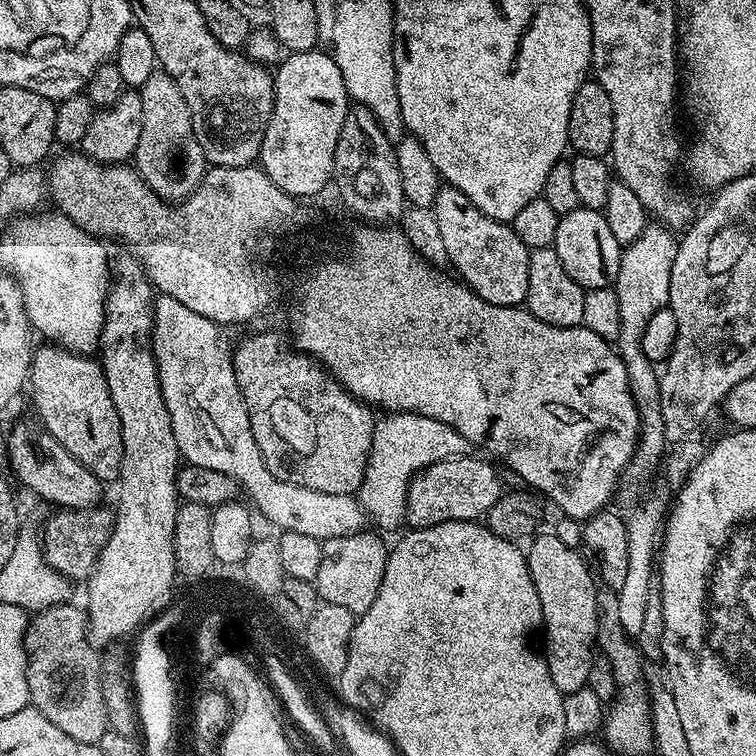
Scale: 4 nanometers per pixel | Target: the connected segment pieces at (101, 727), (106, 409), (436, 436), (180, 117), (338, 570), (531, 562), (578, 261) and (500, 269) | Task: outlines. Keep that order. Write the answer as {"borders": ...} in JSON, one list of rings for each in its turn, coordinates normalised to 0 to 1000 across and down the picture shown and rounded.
{"borders":[[[[86,796],[44,813],[32,840],[33,862],[37,864],[36,910],[41,933],[60,946],[77,966],[103,981],[131,985],[135,974],[144,966],[138,956],[138,934],[130,918],[127,873],[122,865],[126,853],[115,832],[115,813],[106,803]]],[[[78,458],[49,459],[42,467],[40,488],[40,519],[48,533],[48,545],[53,549],[57,570],[65,571],[98,607],[108,611],[114,622],[119,622],[135,638],[152,636],[159,628],[164,591],[161,590],[161,569],[156,542],[151,542],[151,526],[146,526],[146,516],[140,511],[138,488],[126,475],[115,470],[93,466]]],[[[520,545],[507,553],[509,556],[499,554],[492,567],[492,594],[474,660],[483,684],[491,685],[491,689],[493,685],[499,700],[533,700],[541,638],[552,624],[585,611],[587,607],[582,604],[582,598],[603,602],[603,571],[593,561],[554,550],[550,545]]],[[[209,93],[193,103],[183,119],[188,130],[188,183],[183,183],[177,221],[198,251],[220,267],[242,267],[267,241],[272,213],[267,193],[257,177],[257,161],[251,156],[251,140],[241,130],[241,119],[221,95]]],[[[496,702],[462,704],[458,709],[443,709],[426,718],[426,745],[417,765],[418,787],[430,799],[454,802],[475,817],[495,802],[500,780],[505,775],[505,759],[511,759],[515,721]]],[[[710,706],[702,710],[696,725],[698,753],[704,761],[706,778],[712,780],[712,796],[717,796],[720,813],[717,841],[718,845],[720,841],[725,845],[722,872],[728,897],[733,897],[733,907],[738,907],[738,913],[747,918],[778,907],[780,881],[791,857],[788,849],[791,772],[779,742],[776,739],[772,742],[766,733],[763,726],[749,722],[731,706],[724,709]]],[[[766,274],[754,278],[754,283],[741,287],[738,310],[733,310],[730,327],[735,329],[749,362],[754,362],[754,368],[759,368],[765,378],[783,384],[783,381],[808,382],[813,377],[820,356],[823,325],[807,306],[807,294],[802,294],[798,279]]],[[[587,243],[577,253],[569,284],[577,290],[577,307],[594,347],[603,353],[607,369],[632,389],[632,394],[653,405],[676,407],[697,398],[701,329],[685,310],[680,310],[676,295],[638,283],[638,278],[632,278],[632,272],[627,272],[627,267],[599,243]]]]}

